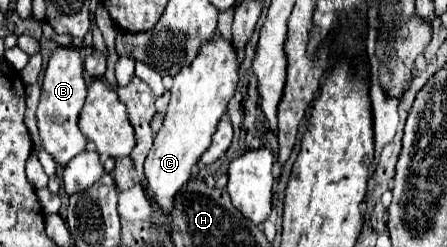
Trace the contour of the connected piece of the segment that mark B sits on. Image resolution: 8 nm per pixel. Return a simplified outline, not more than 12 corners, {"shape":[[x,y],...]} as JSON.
{"shape":[[58,47],[38,103],[42,147],[58,165],[84,151],[78,113],[90,49]]}

